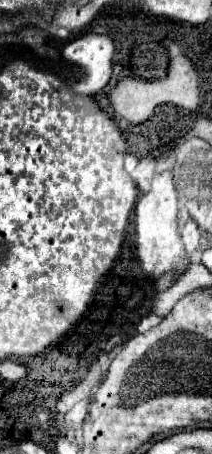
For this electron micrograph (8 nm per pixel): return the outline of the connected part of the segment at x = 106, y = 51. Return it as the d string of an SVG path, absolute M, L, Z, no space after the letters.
M88 33L70 41L64 51L64 59L84 69L84 79L74 83L76 93L94 95L107 86L112 75L114 41L108 35Z

